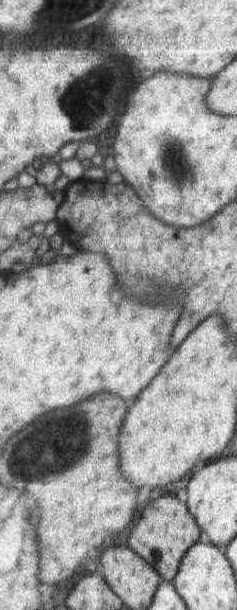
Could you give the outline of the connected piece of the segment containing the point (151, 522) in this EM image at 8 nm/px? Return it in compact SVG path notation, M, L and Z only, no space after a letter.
M178 497L158 499L152 507L146 507L143 515L142 521L132 533L132 543L129 545L155 565L167 579L173 580L180 573L190 549L207 539L206 531L188 503L180 501Z

